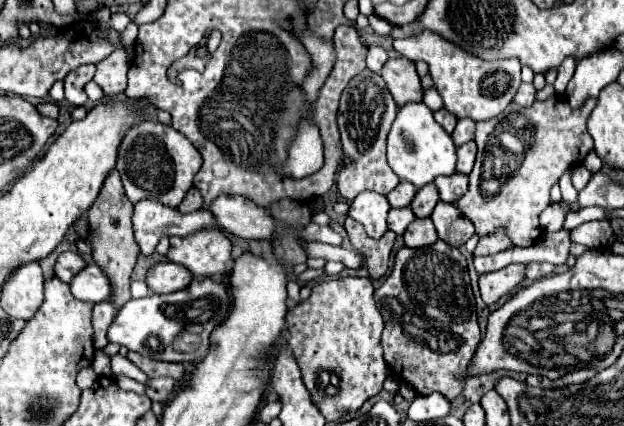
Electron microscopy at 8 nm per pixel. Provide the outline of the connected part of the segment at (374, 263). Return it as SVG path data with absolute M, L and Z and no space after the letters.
M346 217L344 227L348 231L352 247L364 255L364 265L368 267L370 279L380 279L382 275L386 275L388 259L390 259L390 251L396 235L388 229L380 239L372 239L366 235L362 225L356 223L352 217Z

